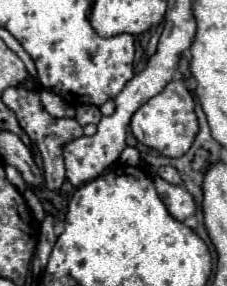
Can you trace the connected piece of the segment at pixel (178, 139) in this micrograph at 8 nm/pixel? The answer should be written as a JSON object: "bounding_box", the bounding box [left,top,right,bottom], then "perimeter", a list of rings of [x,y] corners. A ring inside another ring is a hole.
{"bounding_box":[130,80,198,158],"perimeter":[[[182,80],[170,82],[158,96],[154,96],[142,108],[138,108],[136,114],[132,116],[130,128],[138,142],[152,150],[158,150],[168,158],[180,158],[182,154],[186,154],[188,148],[192,146],[192,140],[198,134],[198,120],[194,114],[194,100],[186,90],[184,82]]]}

